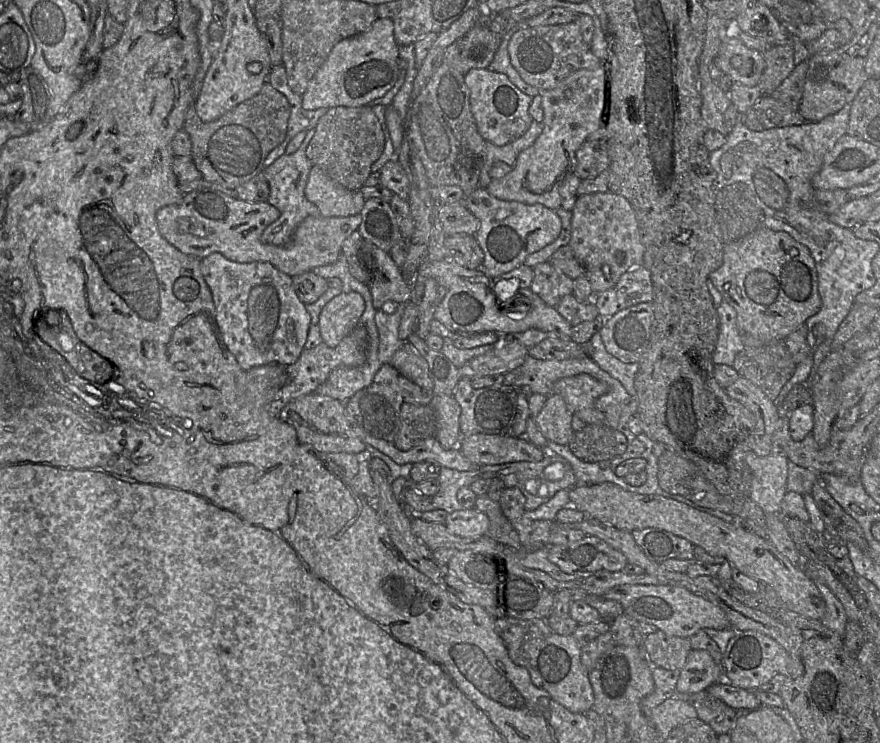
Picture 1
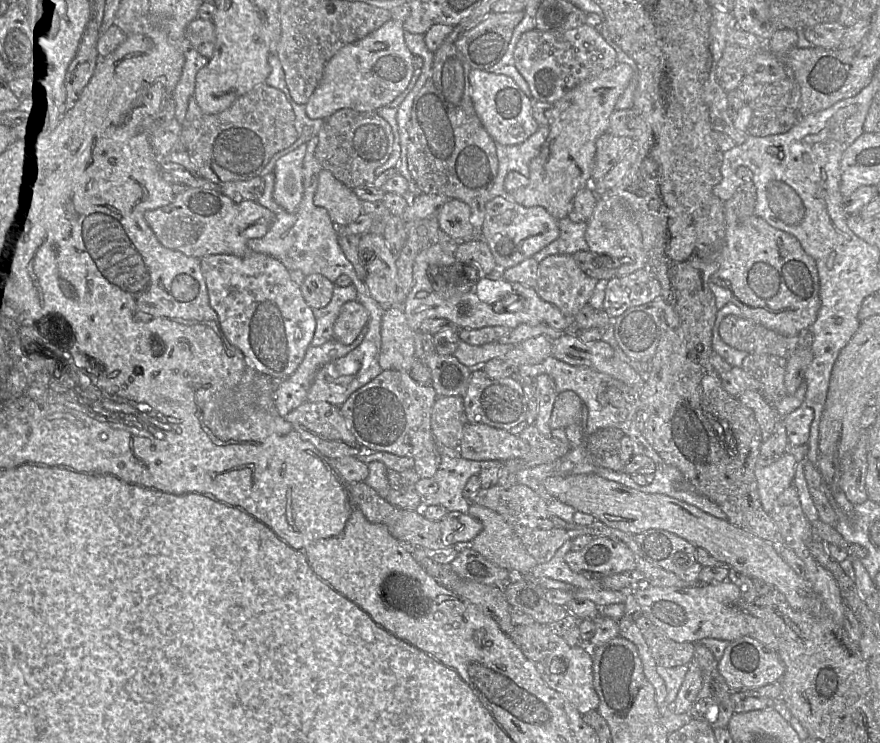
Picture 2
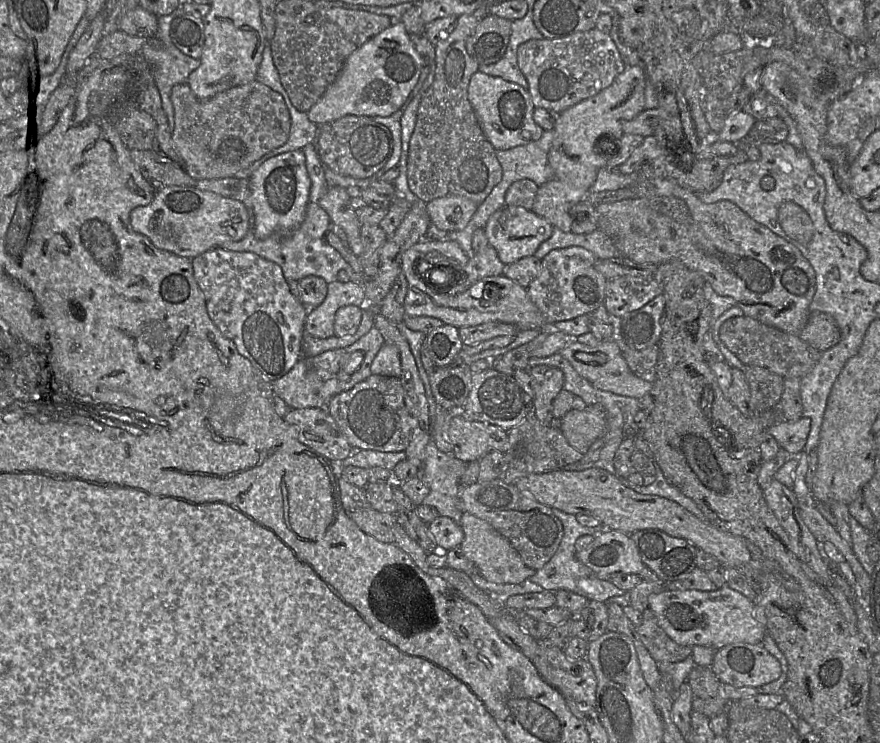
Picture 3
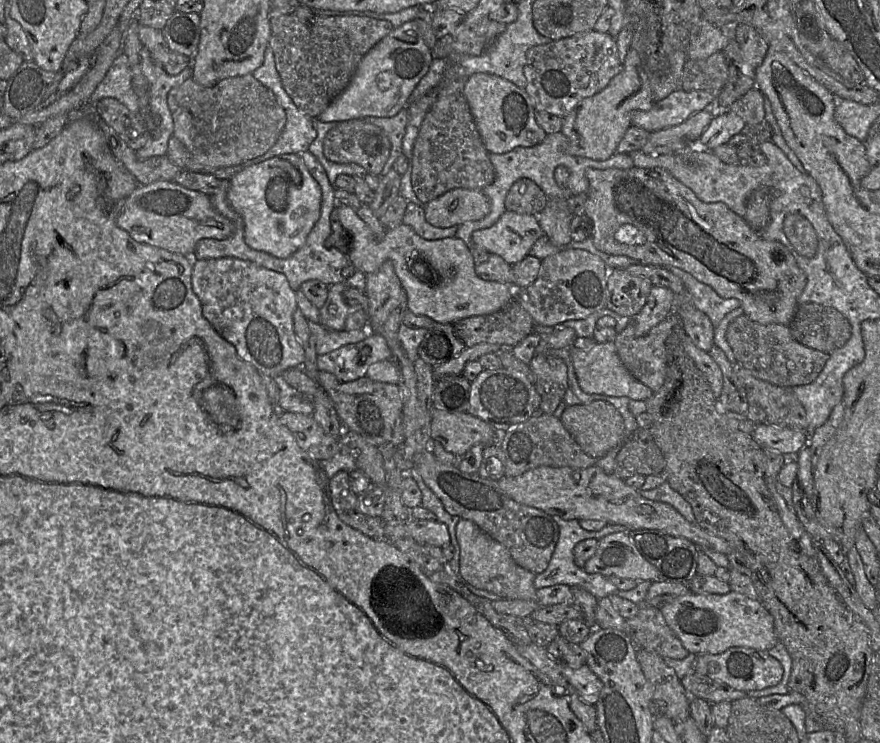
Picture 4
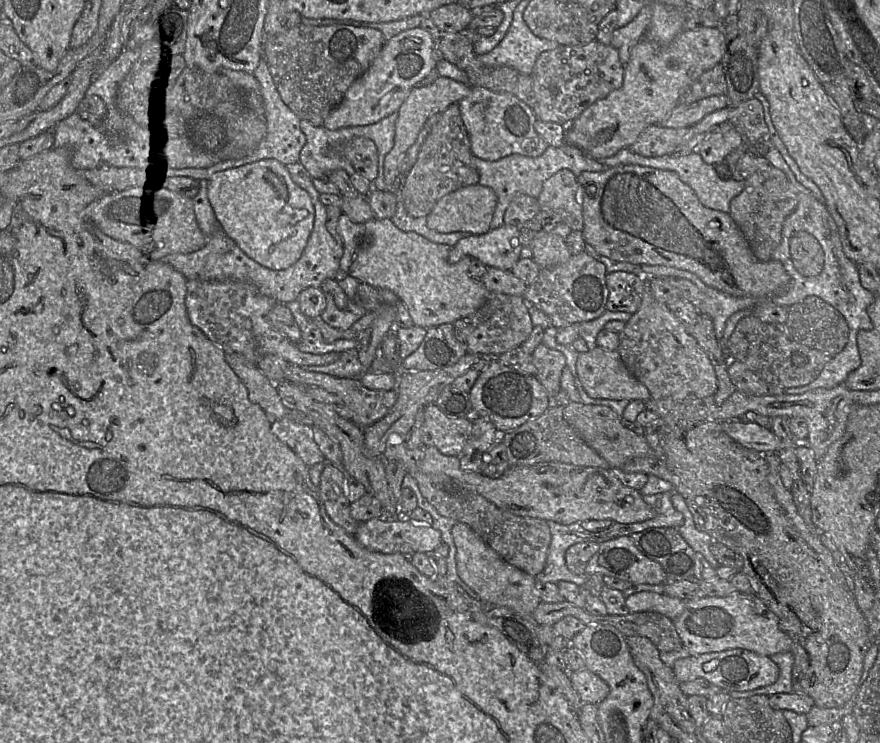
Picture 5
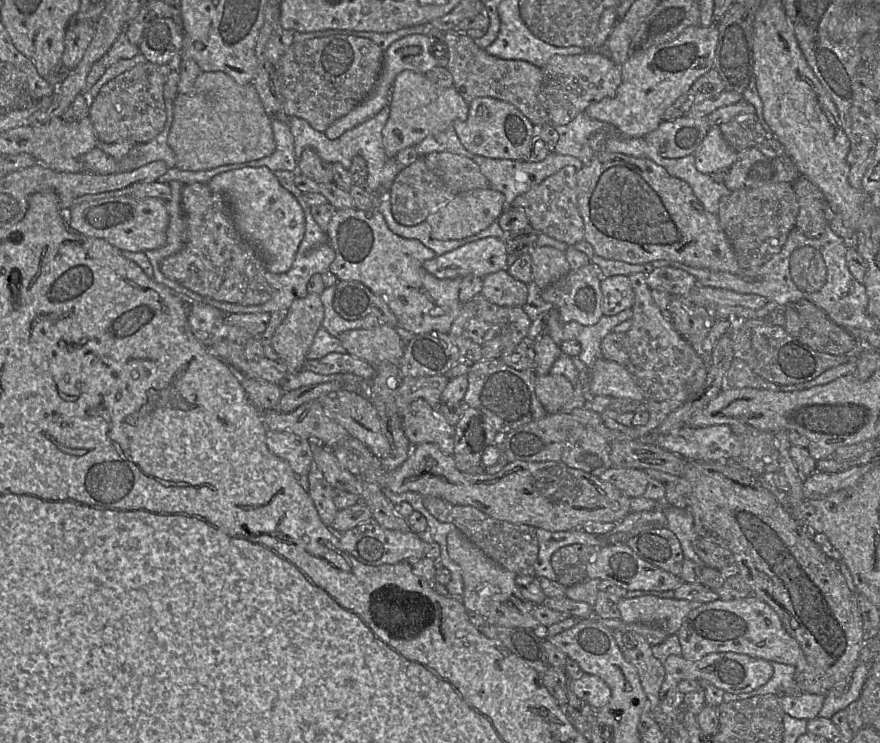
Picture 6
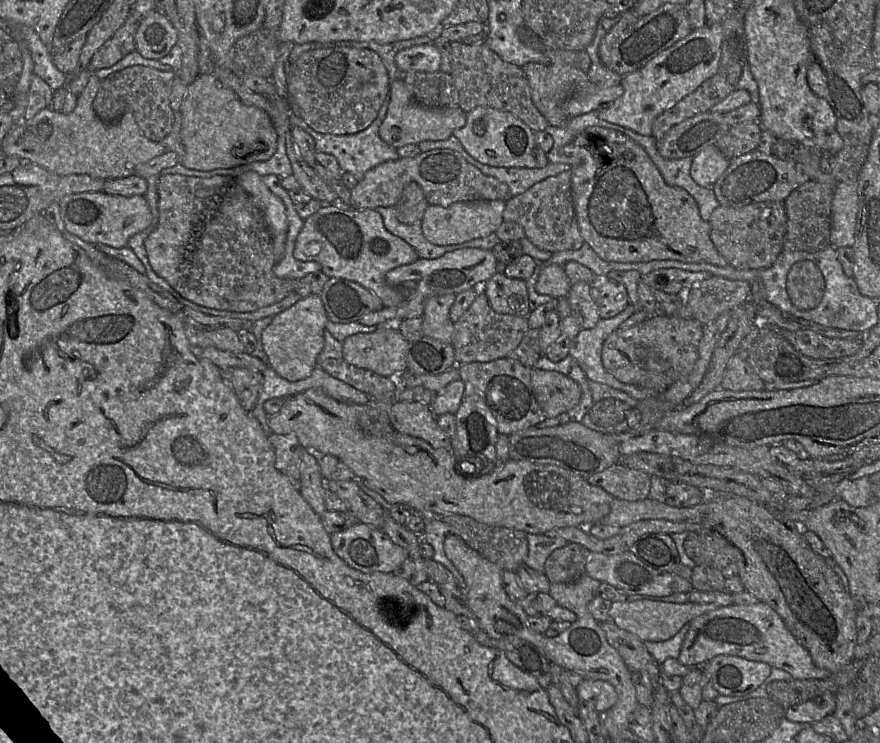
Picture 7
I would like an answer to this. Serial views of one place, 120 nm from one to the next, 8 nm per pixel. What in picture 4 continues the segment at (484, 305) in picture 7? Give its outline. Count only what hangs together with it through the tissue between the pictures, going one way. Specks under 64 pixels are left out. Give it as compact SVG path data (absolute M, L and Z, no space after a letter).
M516 294L509 304L495 313L465 318L453 325L456 336L466 347L490 343L511 349L534 331L534 324Z

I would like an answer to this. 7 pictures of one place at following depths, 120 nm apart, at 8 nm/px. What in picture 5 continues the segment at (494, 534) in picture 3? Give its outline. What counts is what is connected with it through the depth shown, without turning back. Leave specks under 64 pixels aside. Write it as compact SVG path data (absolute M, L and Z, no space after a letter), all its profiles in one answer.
M457 522L452 528L456 546L457 572L483 603L510 608L519 616L532 616L541 603L535 588L536 577L507 563L468 525Z

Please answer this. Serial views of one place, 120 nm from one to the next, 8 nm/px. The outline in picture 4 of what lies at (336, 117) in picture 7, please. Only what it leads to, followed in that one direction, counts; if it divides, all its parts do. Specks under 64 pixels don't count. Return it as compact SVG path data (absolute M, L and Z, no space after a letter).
M298 3L286 11L270 12L270 27L269 47L274 55L275 67L282 87L297 109L313 120L346 88L358 64L368 51L394 29L390 22L370 17L322 17L309 7Z

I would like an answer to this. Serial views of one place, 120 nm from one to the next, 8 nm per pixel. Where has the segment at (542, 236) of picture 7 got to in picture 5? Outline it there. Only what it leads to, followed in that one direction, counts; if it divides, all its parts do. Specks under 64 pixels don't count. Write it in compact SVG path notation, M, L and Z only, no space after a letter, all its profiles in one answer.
M563 168L546 180L537 200L541 209L563 211L562 223L571 230L582 230L582 190L570 169Z

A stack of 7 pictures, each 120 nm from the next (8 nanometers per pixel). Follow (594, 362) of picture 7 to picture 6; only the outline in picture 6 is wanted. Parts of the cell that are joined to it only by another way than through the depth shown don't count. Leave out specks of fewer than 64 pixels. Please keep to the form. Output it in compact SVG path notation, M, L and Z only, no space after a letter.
M631 308L625 309L615 315L602 315L597 323L588 326L582 326L577 341L580 343L580 353L578 358L588 367L602 357L601 341L614 327L632 317Z

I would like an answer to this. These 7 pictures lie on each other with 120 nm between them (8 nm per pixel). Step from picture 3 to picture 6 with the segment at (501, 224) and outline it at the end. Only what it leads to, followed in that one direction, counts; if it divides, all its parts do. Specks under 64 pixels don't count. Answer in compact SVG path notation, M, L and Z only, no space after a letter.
M490 236L426 260L423 267L438 279L462 279L469 274L483 278L506 270L507 258L504 241Z

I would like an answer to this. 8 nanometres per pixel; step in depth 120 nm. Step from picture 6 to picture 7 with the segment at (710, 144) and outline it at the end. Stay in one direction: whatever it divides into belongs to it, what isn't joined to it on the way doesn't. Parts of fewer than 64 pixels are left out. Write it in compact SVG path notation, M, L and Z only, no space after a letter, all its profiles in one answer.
M709 145L692 157L690 175L698 185L712 187L728 166L729 159L716 145Z

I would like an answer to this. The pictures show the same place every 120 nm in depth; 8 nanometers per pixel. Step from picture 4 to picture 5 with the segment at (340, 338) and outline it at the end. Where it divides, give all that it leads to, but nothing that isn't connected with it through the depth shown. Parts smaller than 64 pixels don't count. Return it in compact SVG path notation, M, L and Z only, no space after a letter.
M297 299L288 302L286 306L291 307L294 320L301 331L301 339L296 343L300 351L311 354L341 353L357 346L357 340L355 339L339 339L330 343L325 342L318 324L301 312Z

